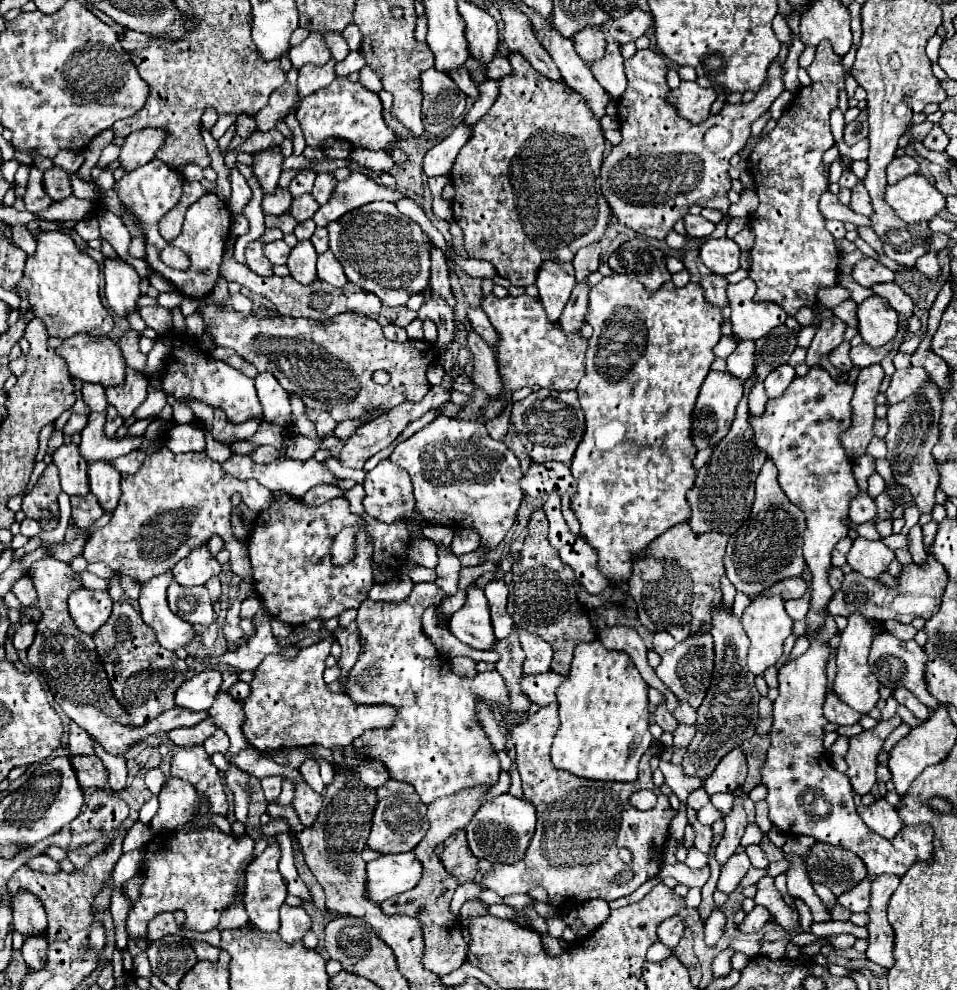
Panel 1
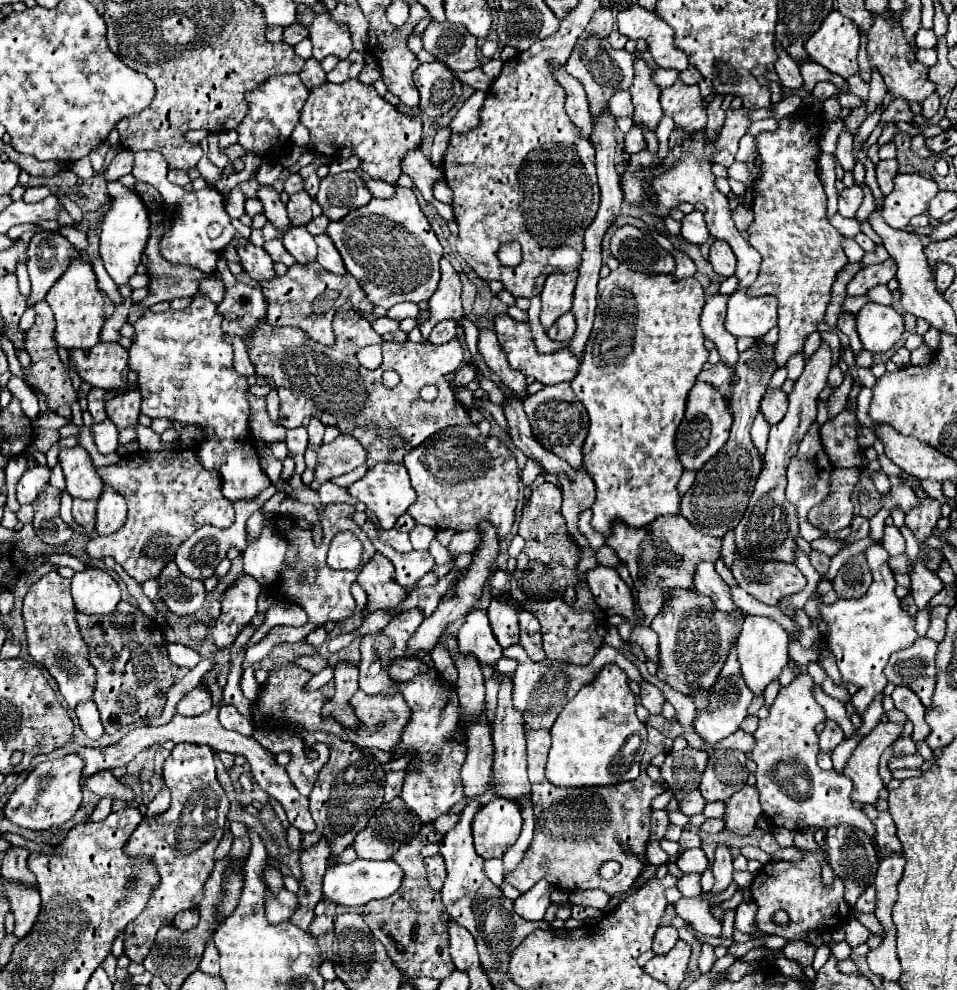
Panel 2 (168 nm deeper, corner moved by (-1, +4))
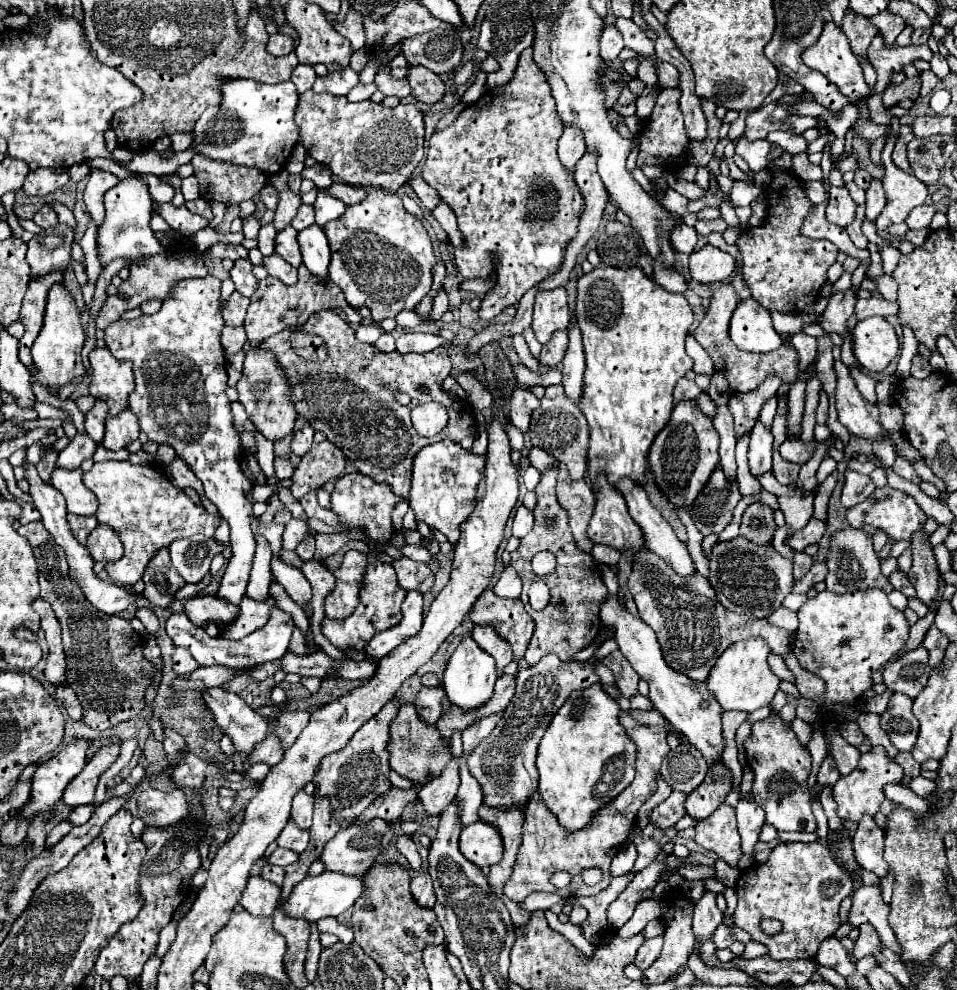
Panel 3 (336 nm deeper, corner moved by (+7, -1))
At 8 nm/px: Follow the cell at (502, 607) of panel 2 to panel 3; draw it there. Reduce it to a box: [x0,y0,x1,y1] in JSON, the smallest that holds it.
[471,625,513,677]

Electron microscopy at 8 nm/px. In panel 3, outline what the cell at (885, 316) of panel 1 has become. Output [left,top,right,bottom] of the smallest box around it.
[853,317,899,371]

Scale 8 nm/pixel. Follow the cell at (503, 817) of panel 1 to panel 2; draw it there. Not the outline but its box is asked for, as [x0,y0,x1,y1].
[473,798,521,858]

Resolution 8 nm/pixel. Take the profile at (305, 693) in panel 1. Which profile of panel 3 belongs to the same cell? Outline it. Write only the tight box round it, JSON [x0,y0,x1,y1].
[391,705,453,785]

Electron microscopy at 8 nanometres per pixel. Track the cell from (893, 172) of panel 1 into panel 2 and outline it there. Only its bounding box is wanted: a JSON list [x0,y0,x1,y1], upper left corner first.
[877,160,899,194]

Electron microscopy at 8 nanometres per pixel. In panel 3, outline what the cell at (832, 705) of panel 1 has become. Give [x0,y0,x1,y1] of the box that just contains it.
[817,757,841,787]

